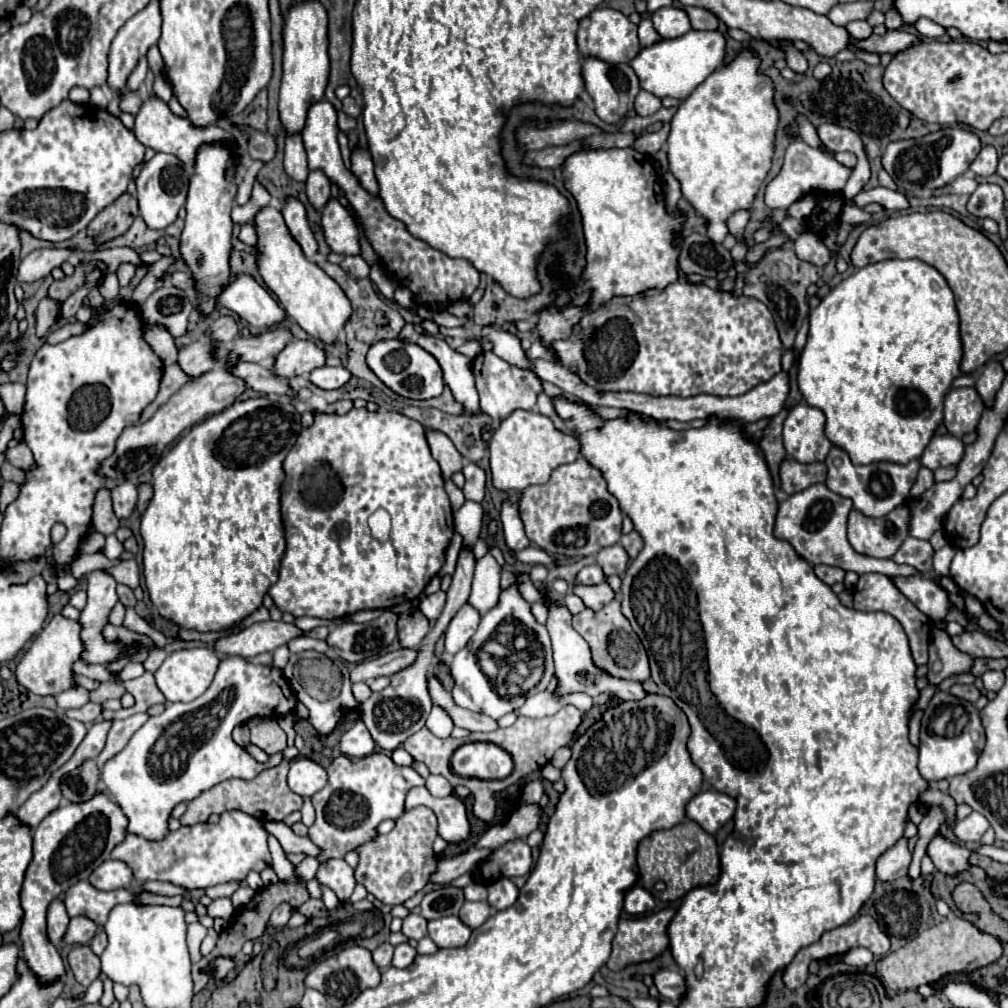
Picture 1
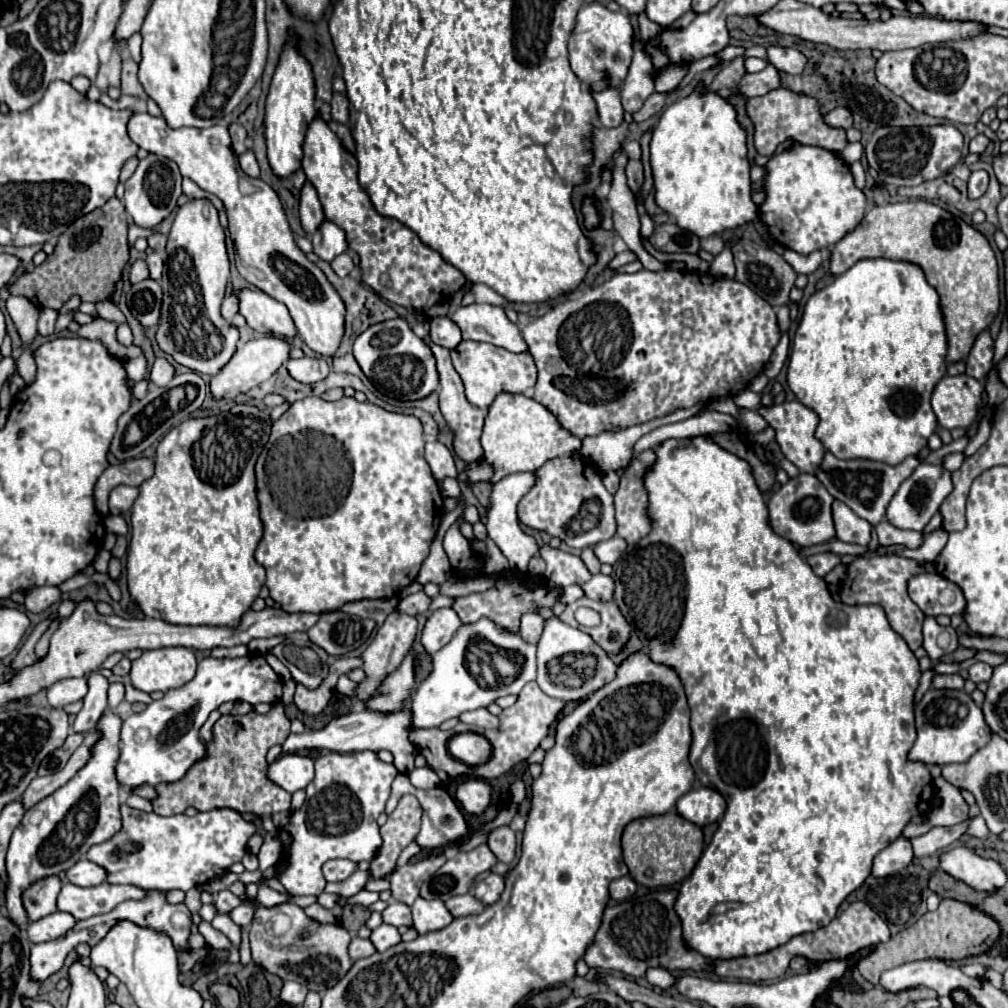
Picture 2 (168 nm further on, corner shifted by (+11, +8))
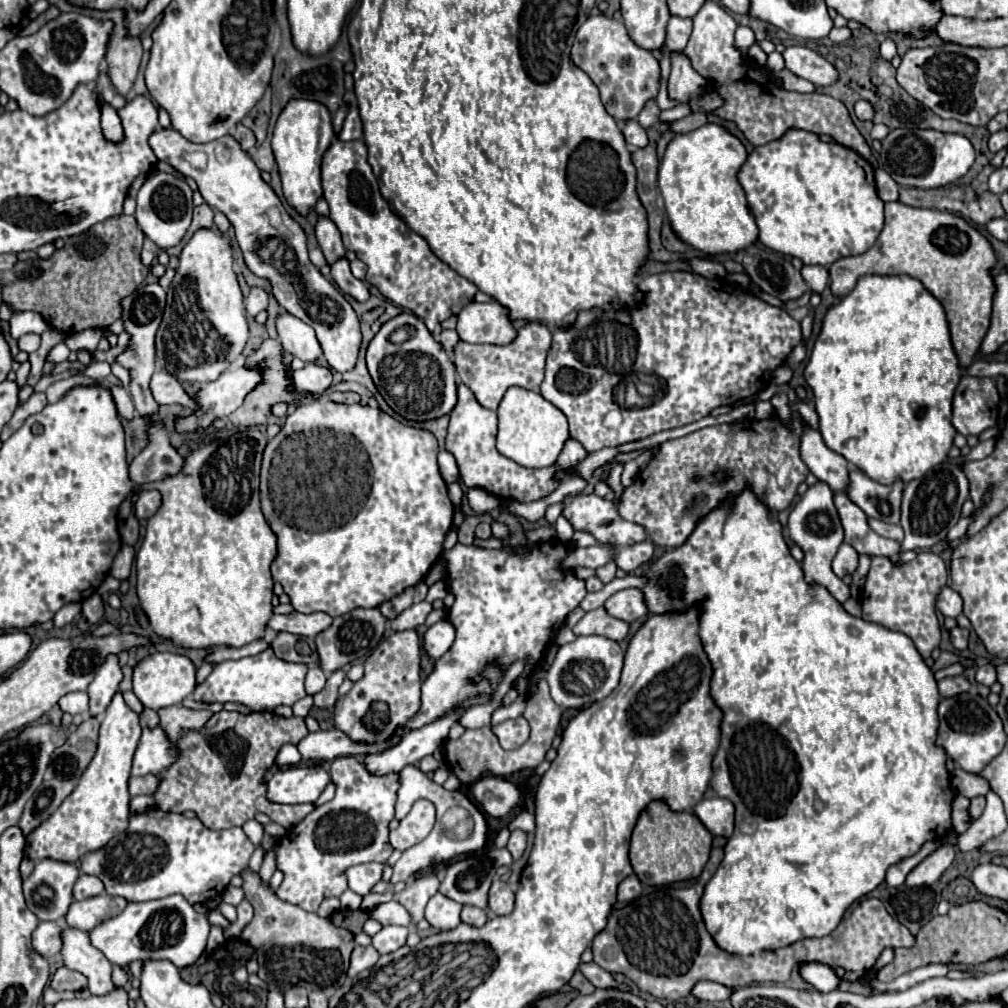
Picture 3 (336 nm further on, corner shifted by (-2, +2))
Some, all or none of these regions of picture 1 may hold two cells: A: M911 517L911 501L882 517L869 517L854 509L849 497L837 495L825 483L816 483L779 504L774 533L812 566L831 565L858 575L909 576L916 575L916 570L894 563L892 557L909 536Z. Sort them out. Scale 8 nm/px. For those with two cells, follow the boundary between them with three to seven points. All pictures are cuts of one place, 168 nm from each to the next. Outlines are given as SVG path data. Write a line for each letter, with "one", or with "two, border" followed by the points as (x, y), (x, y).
A: two, border (853, 508), (848, 513), (846, 521), (846, 538), (849, 544), (862, 554), (891, 559)

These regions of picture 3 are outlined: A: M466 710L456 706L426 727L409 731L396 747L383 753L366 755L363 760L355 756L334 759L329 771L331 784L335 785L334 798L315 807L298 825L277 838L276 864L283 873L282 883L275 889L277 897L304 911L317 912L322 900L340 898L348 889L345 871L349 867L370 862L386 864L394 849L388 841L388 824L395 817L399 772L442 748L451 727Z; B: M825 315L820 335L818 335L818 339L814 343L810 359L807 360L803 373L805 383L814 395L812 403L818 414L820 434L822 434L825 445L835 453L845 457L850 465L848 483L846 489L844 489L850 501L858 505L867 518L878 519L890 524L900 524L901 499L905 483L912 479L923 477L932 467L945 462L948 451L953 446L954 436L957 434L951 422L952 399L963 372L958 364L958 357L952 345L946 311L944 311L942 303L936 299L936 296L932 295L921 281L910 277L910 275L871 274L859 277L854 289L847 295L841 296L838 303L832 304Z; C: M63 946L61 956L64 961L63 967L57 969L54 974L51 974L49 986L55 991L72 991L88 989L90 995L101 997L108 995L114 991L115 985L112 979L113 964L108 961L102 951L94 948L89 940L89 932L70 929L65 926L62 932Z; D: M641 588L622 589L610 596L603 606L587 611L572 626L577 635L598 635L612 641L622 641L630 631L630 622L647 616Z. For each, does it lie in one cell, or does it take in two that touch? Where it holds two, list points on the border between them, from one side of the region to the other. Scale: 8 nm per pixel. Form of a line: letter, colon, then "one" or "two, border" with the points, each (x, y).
A: two, border (363, 759), (366, 768), (370, 772), (379, 774), (390, 771), (398, 772)
B: two, border (850, 467), (859, 468), (874, 480), (885, 484), (895, 478), (901, 478), (905, 482)
C: two, border (64, 966), (77, 970), (82, 974), (86, 979), (85, 987)
D: two, border (603, 605), (612, 616), (629, 622)

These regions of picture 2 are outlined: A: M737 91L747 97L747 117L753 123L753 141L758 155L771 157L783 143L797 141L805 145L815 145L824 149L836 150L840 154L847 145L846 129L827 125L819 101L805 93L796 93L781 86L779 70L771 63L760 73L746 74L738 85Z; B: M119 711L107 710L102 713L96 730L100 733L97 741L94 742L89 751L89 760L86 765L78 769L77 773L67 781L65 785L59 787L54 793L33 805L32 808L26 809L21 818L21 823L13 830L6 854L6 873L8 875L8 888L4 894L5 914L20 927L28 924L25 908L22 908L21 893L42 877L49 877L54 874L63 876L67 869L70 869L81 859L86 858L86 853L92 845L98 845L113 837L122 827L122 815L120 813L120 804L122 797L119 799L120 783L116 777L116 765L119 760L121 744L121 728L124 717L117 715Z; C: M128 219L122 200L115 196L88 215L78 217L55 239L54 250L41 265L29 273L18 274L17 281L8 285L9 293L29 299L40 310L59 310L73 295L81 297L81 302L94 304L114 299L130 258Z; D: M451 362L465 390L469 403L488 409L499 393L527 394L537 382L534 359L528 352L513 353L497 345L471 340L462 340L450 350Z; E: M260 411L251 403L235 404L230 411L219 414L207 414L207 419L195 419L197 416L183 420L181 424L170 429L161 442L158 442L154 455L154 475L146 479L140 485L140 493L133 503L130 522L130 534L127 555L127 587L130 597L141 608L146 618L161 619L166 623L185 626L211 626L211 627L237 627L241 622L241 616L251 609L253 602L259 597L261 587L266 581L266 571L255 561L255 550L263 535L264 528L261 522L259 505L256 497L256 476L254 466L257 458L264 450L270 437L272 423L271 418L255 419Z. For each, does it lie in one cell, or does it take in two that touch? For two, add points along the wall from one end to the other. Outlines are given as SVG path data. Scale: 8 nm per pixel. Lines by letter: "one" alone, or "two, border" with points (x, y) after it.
A: two, border (780, 86), (772, 88), (763, 94), (747, 98)
B: one
C: one
D: one
E: one

